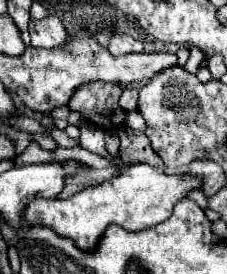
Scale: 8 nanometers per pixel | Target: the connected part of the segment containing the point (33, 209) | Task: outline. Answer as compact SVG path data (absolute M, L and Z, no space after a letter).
M134 164L124 168L120 176L108 182L84 188L68 200L54 198L54 200L30 202L28 210L24 210L24 228L48 226L52 228L52 232L60 234L62 238L72 238L72 242L76 242L76 248L90 252L94 250L94 246L100 244L100 236L104 236L104 230L110 224L118 224L128 232L152 228L168 220L174 204L182 200L188 190L198 186L200 186L200 180L194 176L166 174L148 164Z

